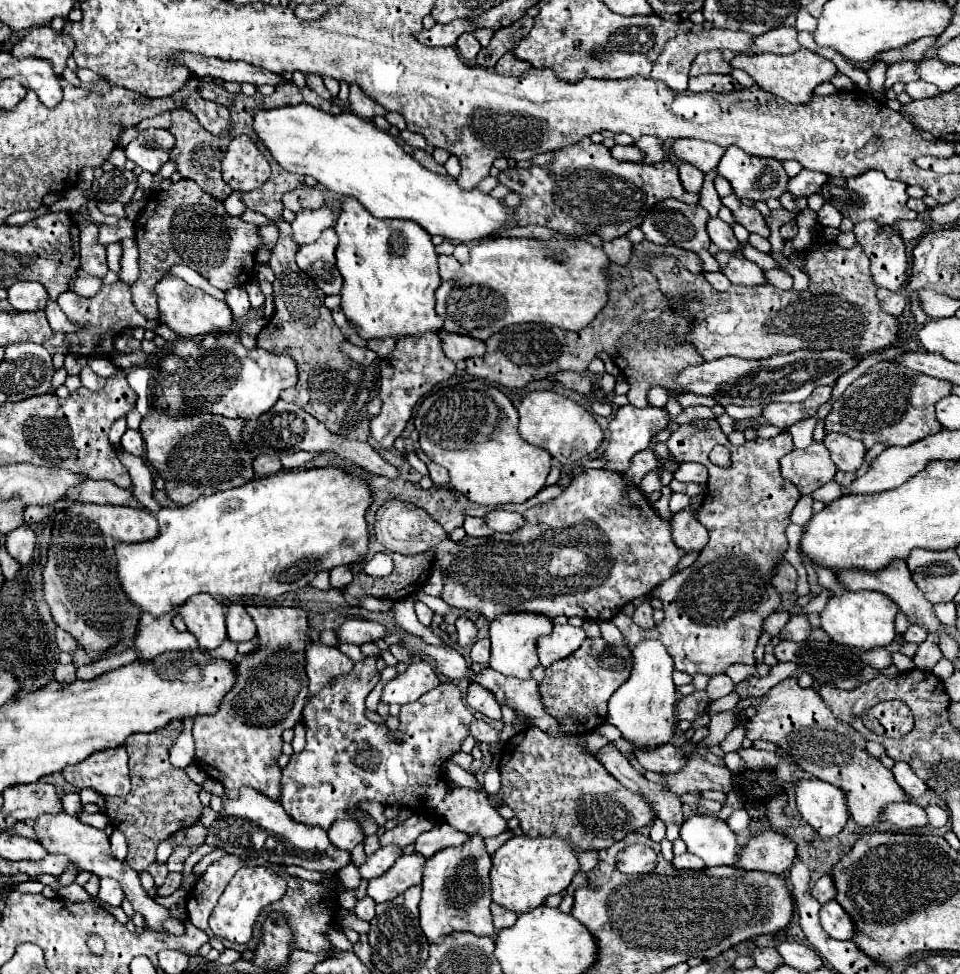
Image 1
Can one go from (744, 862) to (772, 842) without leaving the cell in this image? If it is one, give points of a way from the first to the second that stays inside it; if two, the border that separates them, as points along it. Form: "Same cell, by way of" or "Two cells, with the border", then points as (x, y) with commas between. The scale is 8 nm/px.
Same cell, by way of (751, 848)

